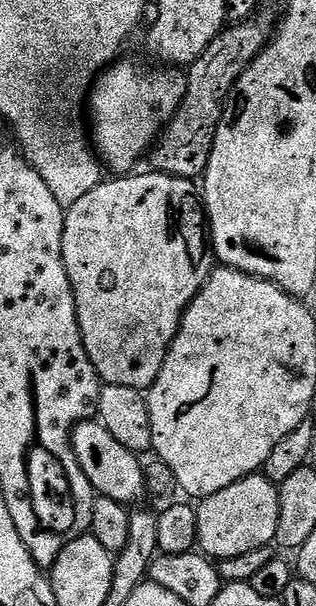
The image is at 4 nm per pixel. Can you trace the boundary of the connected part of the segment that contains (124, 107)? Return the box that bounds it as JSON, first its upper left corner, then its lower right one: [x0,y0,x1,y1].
[89,62,187,173]

